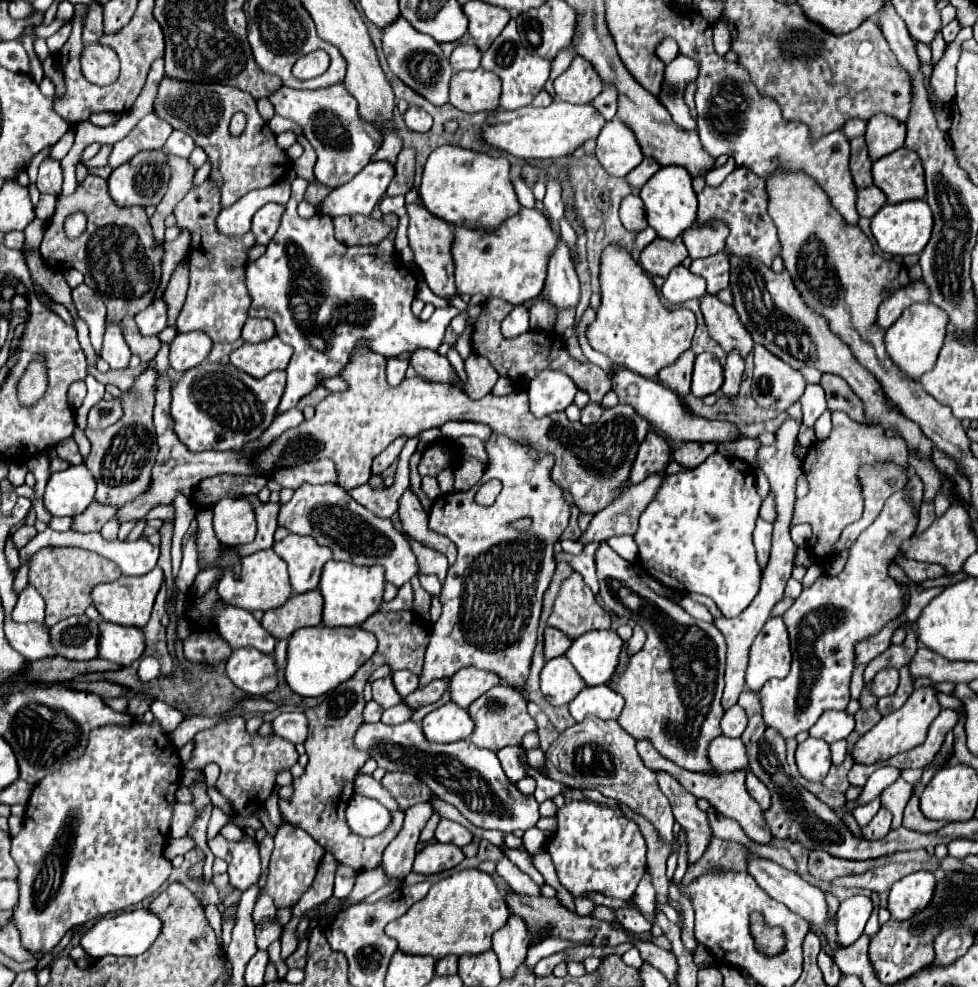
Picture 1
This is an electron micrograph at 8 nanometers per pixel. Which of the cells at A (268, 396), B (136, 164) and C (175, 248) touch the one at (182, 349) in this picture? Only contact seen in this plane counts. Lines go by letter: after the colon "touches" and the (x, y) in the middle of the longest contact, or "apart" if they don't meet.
A: touches (192, 367)
B: apart
C: apart

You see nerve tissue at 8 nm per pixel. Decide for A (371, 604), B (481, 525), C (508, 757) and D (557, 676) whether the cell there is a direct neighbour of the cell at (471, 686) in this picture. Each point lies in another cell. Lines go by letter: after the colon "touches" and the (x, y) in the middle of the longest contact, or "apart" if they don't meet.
A: apart
B: touches (479, 669)
C: apart
D: apart

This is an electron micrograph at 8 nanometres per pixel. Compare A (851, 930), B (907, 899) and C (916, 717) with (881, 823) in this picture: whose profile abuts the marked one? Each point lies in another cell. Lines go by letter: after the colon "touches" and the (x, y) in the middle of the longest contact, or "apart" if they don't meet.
A: apart
B: apart
C: apart

